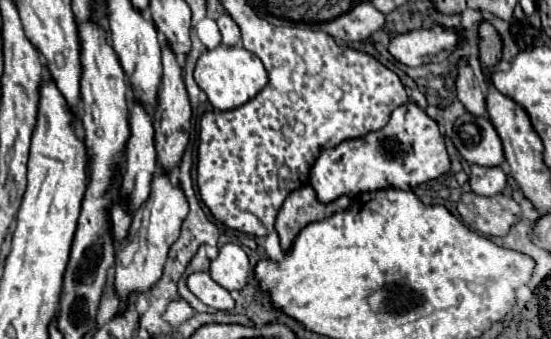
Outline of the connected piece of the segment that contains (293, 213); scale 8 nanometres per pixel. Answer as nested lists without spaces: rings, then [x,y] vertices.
[[[303,186],[293,190],[279,216],[277,216],[277,234],[281,238],[281,248],[283,252],[287,252],[287,248],[291,248],[291,240],[295,240],[295,236],[299,234],[299,228],[305,228],[307,224],[315,222],[315,220],[325,220],[327,216],[333,216],[335,212],[347,210],[347,206],[351,204],[349,196],[341,196],[335,202],[323,204],[317,200],[315,190],[311,186]]]

